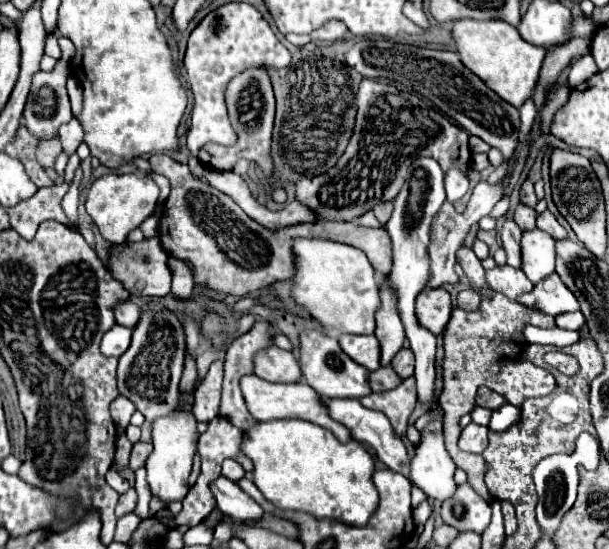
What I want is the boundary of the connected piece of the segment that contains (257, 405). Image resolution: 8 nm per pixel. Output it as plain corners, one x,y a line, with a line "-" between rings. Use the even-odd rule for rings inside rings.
246,375
240,379
240,389
242,389
242,395
244,395
244,401
246,401
246,407
250,411
250,415
256,419
256,421
272,421
272,419
304,419
304,421
310,421
310,423
316,423
332,433
336,433
336,437
340,441
348,441
350,439
350,433
348,429
344,429
344,425
336,425
326,409
322,407
322,401
318,397
318,393
308,387
306,383
298,381
298,383
270,383
270,381
264,381
256,375

